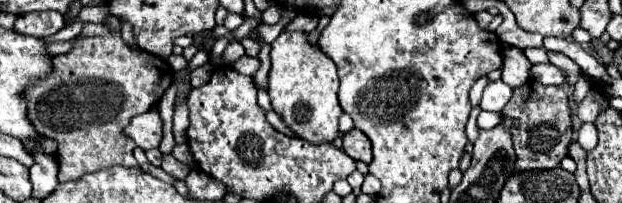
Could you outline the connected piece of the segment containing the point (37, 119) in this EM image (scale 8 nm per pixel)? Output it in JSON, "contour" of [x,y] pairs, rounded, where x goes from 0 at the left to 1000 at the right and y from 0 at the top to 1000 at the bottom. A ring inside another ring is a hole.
{"contour":[[[175,94],[172,113],[182,163],[169,182],[137,182],[127,202],[117,251],[105,271],[85,281],[85,360],[72,389],[47,429],[47,586],[63,645],[63,665],[88,685],[95,704],[92,724],[92,803],[95,803],[95,901],[127,882],[130,862],[162,842],[169,823],[198,813],[198,823],[217,823],[214,734],[217,704],[198,665],[198,626],[211,596],[211,576],[227,567],[240,547],[256,488],[262,478],[265,438],[278,409],[278,340],[265,291],[252,291],[249,271],[214,241],[198,212],[191,172],[191,113],[185,94]]]}

